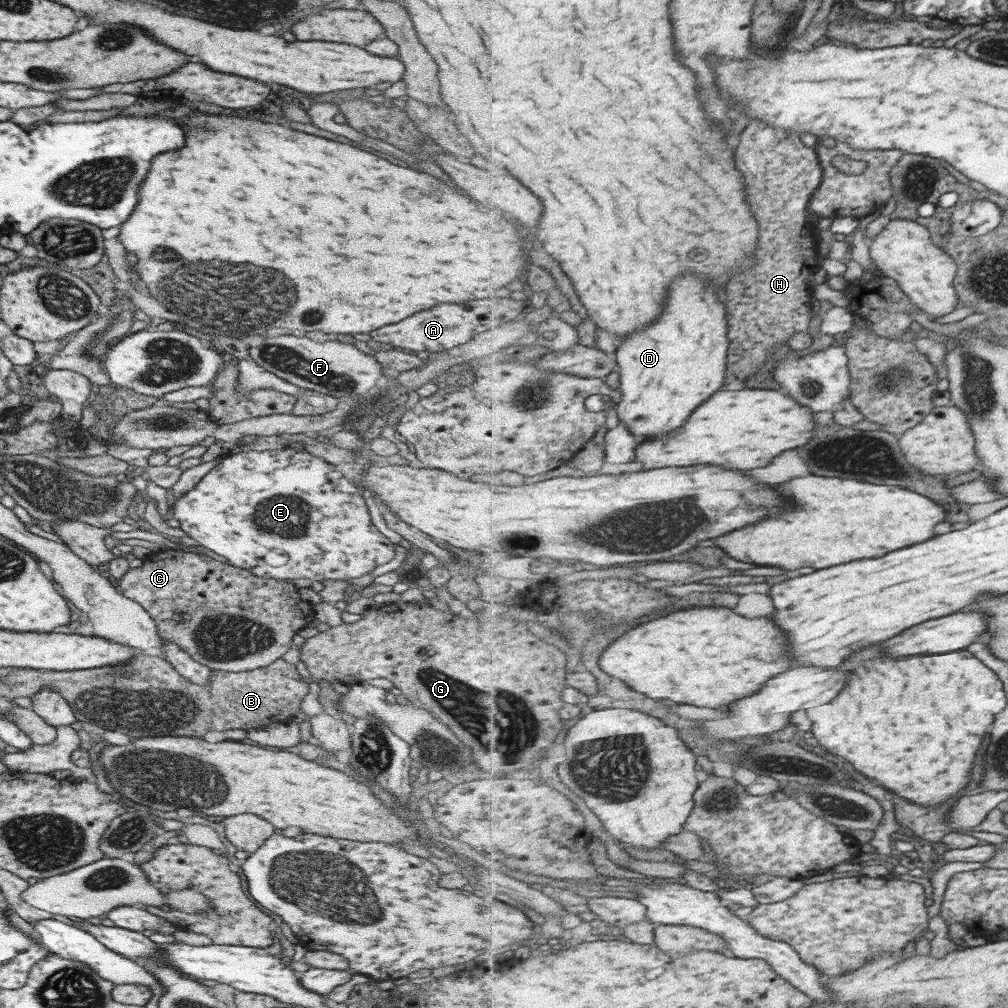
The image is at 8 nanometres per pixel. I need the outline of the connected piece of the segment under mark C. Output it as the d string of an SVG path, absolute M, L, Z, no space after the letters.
M164 550L149 555L144 561L135 563L123 574L123 578L117 579L116 590L122 593L123 596L134 600L139 604L147 614L155 621L158 635L176 644L183 652L186 652L195 662L207 666L210 670L225 670L225 672L243 672L243 670L255 670L255 668L264 667L282 656L292 646L291 637L296 634L297 630L305 627L313 619L313 610L311 605L305 602L303 610L295 610L295 614L301 616L279 616L279 608L285 606L285 610L289 610L293 604L297 604L299 595L295 586L288 581L275 580L271 578L263 578L255 574L251 574L248 570L235 568L227 563L221 563L213 560L203 553L185 552L181 550Z

